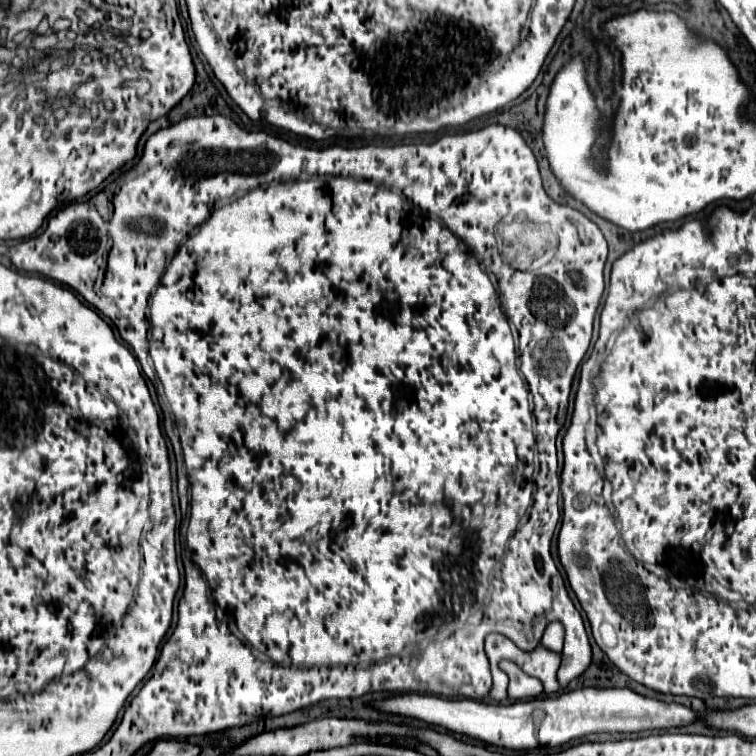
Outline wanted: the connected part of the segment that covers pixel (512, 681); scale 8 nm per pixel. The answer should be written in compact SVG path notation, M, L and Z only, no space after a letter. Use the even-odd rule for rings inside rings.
M507 665L509 675L509 699L529 699L543 695L543 683L539 679L533 679L525 675L517 665Z

